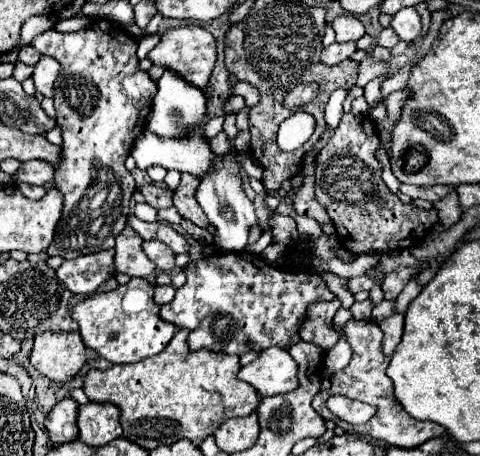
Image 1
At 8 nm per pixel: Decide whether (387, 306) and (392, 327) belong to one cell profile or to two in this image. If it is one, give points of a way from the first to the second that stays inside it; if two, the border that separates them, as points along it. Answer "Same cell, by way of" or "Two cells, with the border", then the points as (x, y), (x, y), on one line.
Two cells, with the border (379, 324), (382, 321), (384, 321), (386, 317), (391, 317), (392, 315), (395, 315), (395, 313)

